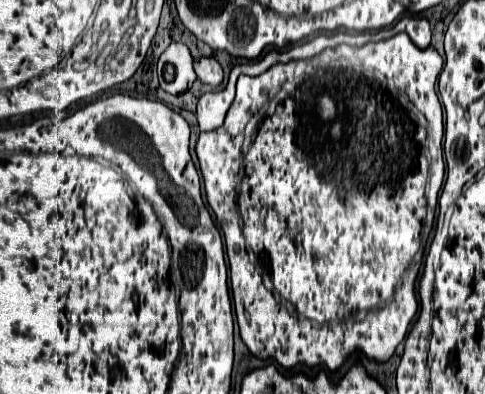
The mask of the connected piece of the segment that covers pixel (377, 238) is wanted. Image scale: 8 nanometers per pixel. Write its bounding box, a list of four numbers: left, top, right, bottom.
[197,34,446,372]

